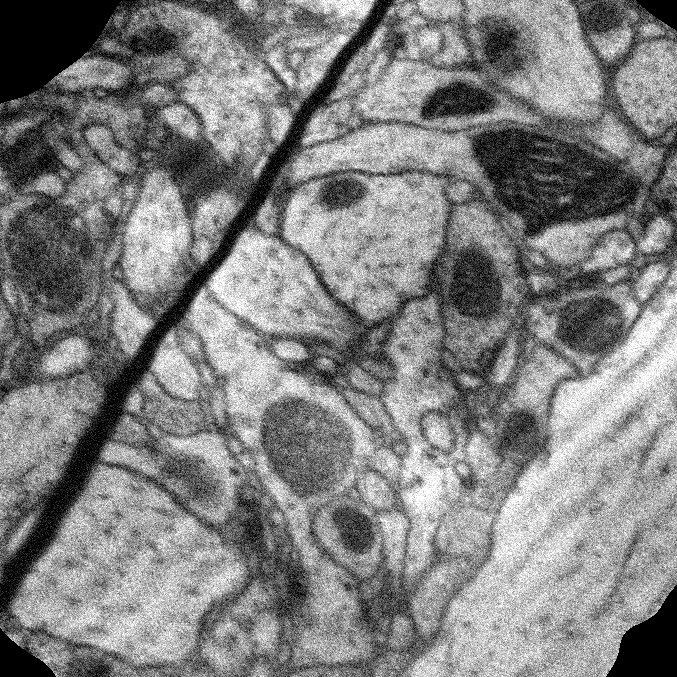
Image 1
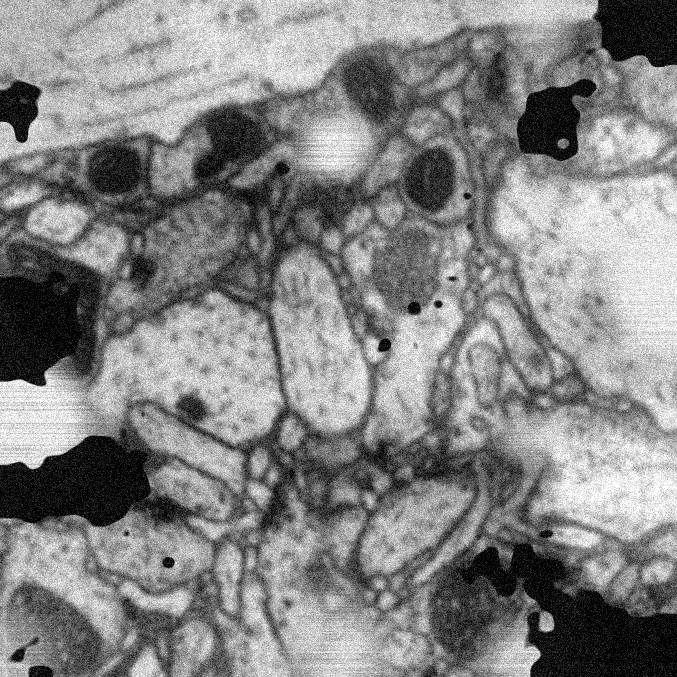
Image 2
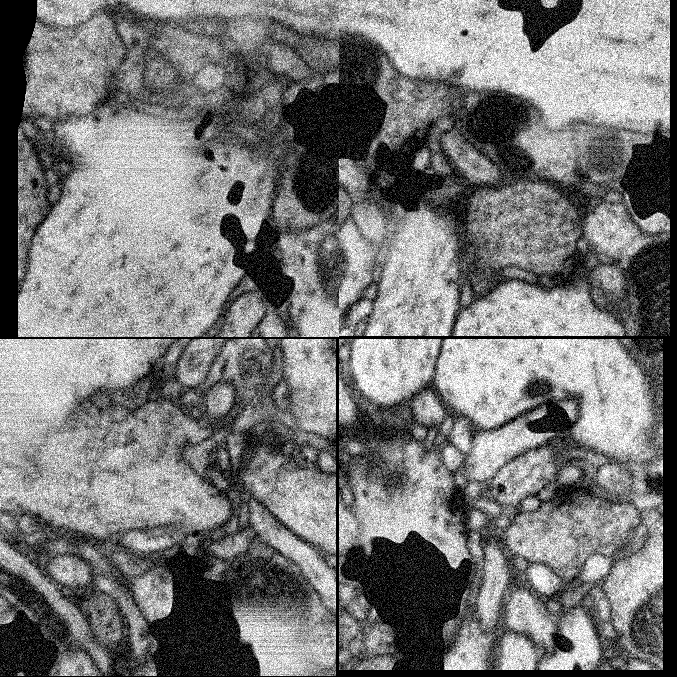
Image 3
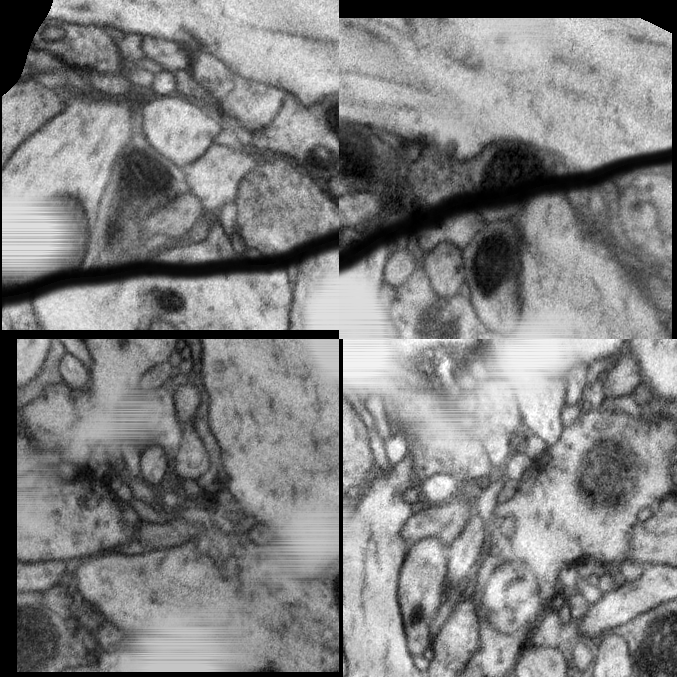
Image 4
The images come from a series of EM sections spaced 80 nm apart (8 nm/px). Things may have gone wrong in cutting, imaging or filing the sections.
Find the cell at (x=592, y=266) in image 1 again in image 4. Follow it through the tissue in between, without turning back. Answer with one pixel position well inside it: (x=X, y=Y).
(x=178, y=131)

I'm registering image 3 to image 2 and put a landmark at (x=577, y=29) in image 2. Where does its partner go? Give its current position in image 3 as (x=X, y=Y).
(x=165, y=28)

